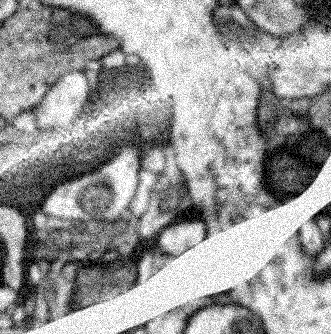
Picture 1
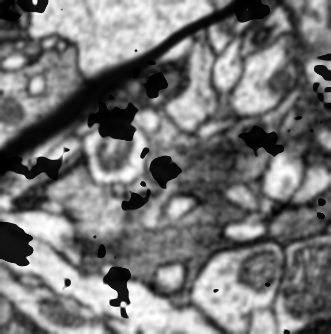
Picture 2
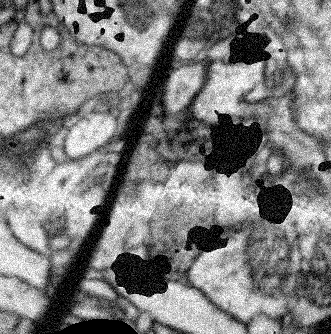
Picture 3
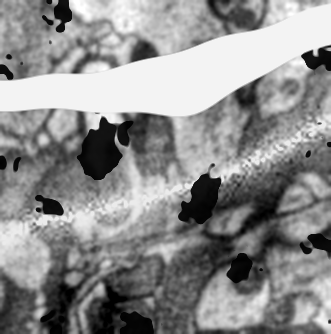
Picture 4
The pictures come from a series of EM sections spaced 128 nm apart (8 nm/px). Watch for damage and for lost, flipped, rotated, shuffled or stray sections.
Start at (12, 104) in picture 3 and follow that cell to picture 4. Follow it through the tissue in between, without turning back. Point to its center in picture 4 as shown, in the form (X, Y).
(13, 32)

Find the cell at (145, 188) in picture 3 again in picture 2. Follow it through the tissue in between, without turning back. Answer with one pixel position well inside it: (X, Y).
(240, 195)

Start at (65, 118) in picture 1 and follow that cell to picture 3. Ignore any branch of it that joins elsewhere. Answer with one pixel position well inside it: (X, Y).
(95, 130)

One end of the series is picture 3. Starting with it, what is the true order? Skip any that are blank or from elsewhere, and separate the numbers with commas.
3, 2, 4, 1

